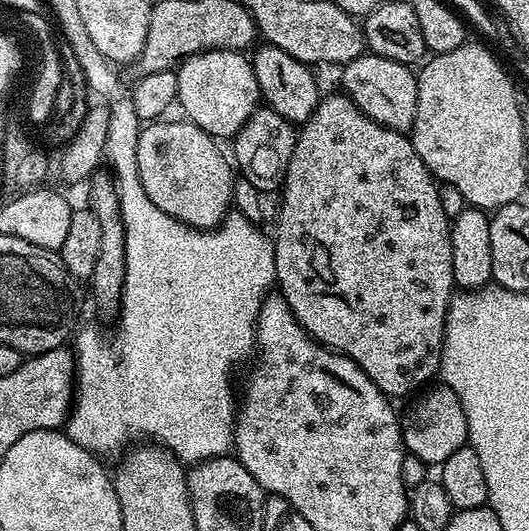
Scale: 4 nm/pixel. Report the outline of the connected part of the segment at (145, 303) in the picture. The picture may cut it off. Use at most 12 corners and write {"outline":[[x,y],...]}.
{"outline":[[109,103],[118,331],[77,331],[64,432],[231,453],[274,243],[160,212],[140,119]]}

